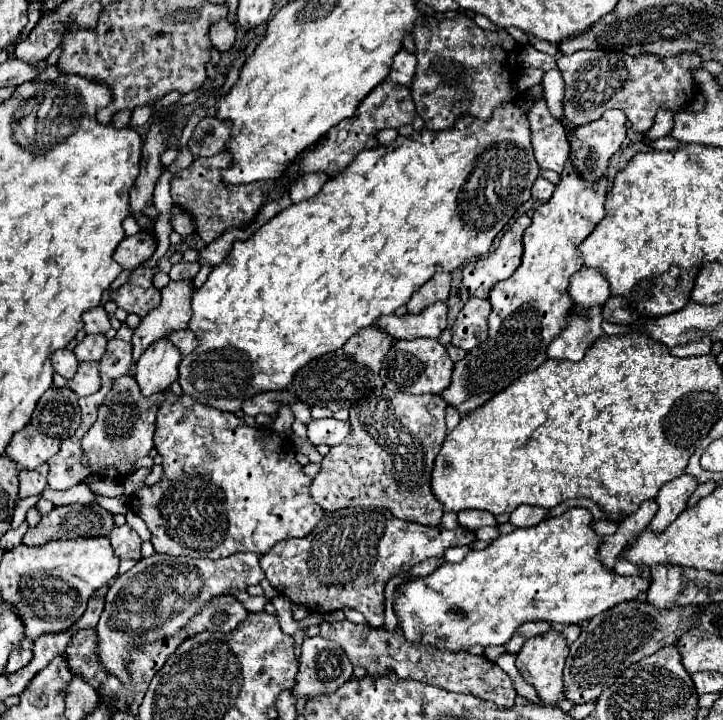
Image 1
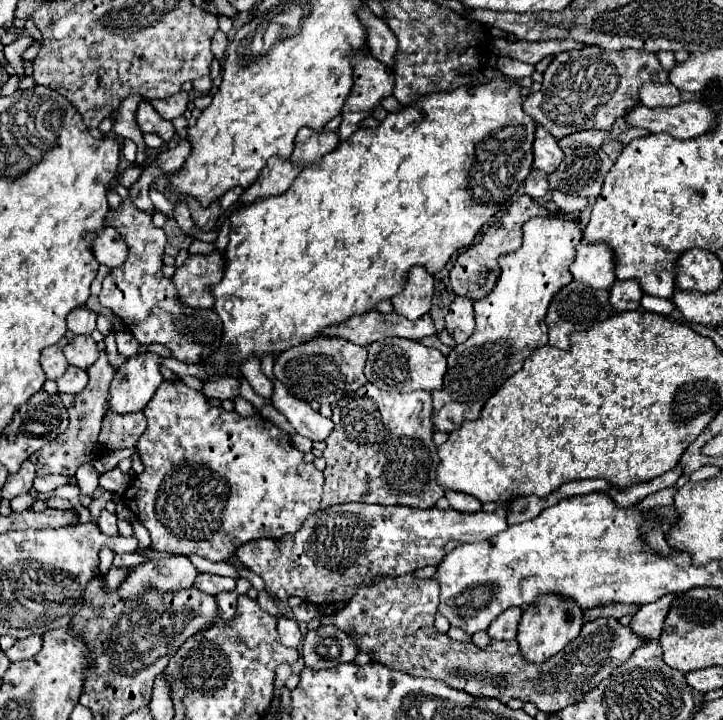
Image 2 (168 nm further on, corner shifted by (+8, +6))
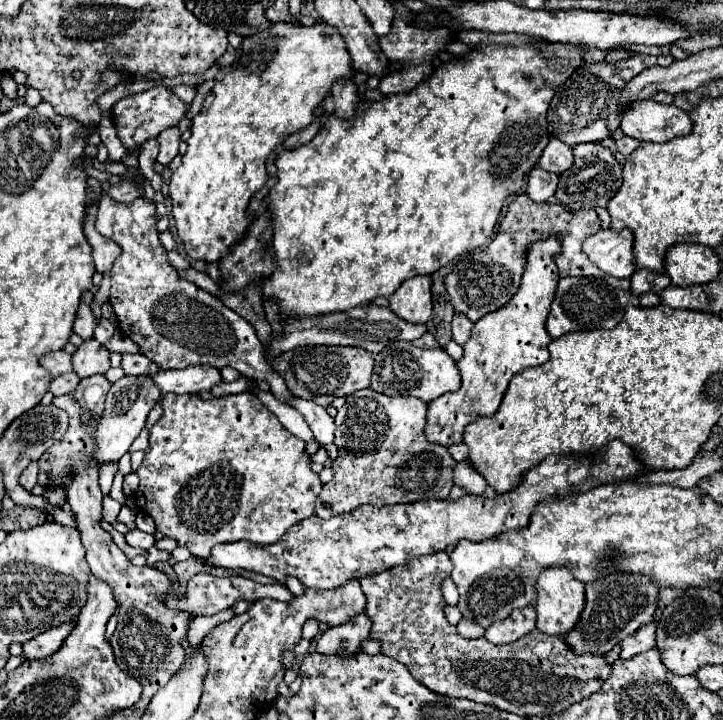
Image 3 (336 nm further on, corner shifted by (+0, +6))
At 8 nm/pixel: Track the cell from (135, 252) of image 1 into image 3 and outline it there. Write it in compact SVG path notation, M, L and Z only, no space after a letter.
M90 207L88 209L88 219L86 219L86 225L84 225L84 235L86 235L86 239L90 241L90 247L92 247L92 257L94 257L96 271L104 273L104 271L112 269L112 263L120 255L120 247L114 241L102 237L96 231L96 227L94 227L94 215L96 215L96 207Z

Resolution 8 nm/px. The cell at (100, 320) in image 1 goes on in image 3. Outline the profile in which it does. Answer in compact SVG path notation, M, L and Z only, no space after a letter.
M80 303L80 309L74 319L74 333L80 335L82 339L90 339L94 327L96 327L96 319L94 319L90 307L86 303Z

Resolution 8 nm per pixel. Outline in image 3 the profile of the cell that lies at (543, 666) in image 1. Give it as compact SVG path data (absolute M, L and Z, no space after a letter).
M552 567L540 573L536 581L536 627L546 635L564 635L574 629L584 609L584 583L578 581L570 567Z

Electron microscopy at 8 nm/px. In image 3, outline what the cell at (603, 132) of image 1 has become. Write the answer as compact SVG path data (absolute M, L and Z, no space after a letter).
M580 143L574 147L574 165L560 175L556 199L568 209L596 209L606 207L622 185L622 165L600 143Z

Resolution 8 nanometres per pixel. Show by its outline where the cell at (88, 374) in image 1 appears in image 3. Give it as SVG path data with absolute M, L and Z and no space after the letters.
M70 371L70 373L64 373L64 375L60 375L60 377L54 377L54 379L50 381L48 391L50 391L52 395L64 395L64 393L74 391L74 389L78 387L78 383L80 383L80 377L78 377L74 371Z

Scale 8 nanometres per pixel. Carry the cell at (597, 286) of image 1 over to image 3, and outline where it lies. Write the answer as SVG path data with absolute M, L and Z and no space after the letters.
M630 229L622 231L598 231L596 235L588 237L582 245L584 253L588 259L598 265L604 273L618 277L618 279L628 279L634 271L634 237Z

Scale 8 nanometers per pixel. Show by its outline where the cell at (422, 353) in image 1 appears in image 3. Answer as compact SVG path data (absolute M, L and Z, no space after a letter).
M394 341L390 343L380 355L376 355L372 385L374 391L398 397L398 395L412 395L430 403L432 399L456 391L460 387L460 373L456 369L456 361L444 349L418 349L408 341Z

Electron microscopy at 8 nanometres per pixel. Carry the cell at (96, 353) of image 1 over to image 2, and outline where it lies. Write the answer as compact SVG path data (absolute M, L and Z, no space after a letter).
M76 335L66 347L64 355L70 365L88 369L98 359L98 345L90 335Z

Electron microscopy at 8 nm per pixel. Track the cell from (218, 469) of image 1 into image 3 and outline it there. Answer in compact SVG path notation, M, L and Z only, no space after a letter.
M244 391L240 395L228 395L228 397L222 397L222 399L210 399L210 401L204 401L200 399L198 395L164 395L160 399L162 407L164 407L164 413L162 417L156 421L156 425L150 429L150 445L146 449L146 455L144 455L144 461L140 465L140 469L136 471L136 475L140 477L140 485L138 485L138 491L134 493L136 497L136 505L140 507L140 511L144 511L146 515L150 515L156 523L156 529L160 533L164 533L166 537L174 537L178 541L178 545L190 549L190 553L194 557L208 557L210 555L210 549L218 543L234 543L234 541L250 541L250 543L256 543L256 545L268 545L268 543L276 543L294 523L306 519L306 517L312 517L314 515L314 501L316 497L320 495L322 491L322 483L320 483L320 477L318 473L314 473L308 465L310 465L310 459L308 455L304 453L304 447L306 443L298 437L294 437L280 421L278 417L260 403L260 399L256 395L252 395L250 391Z

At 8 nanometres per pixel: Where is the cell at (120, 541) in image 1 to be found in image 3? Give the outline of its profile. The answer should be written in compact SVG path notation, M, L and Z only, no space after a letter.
M104 495L104 509L102 509L102 515L104 515L104 521L108 521L108 523L114 523L116 521L116 517L118 517L118 513L120 513L120 501L116 501L116 499L112 499L110 495Z

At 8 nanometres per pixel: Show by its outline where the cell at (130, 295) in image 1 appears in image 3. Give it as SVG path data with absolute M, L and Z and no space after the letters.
M102 197L98 205L98 233L112 239L122 249L120 257L112 265L110 289L110 305L118 319L120 331L130 337L140 347L140 353L152 359L160 369L184 369L190 365L212 365L222 369L224 365L230 365L254 381L268 381L270 391L278 401L292 403L292 407L304 415L322 447L332 443L334 419L324 407L312 401L302 401L288 391L284 379L264 357L264 345L256 337L254 327L238 313L228 309L218 297L178 277L166 259L166 249L158 239L154 213L156 207L144 197L138 197L130 203L116 203L108 197Z

